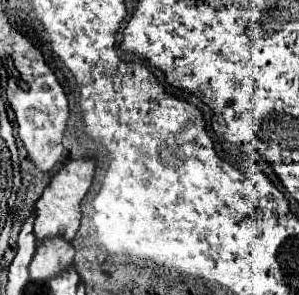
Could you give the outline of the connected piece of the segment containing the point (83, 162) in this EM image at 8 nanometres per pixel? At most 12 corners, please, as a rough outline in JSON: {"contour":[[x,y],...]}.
{"contour":[[95,158],[69,160],[37,202],[37,240],[79,230]]}

